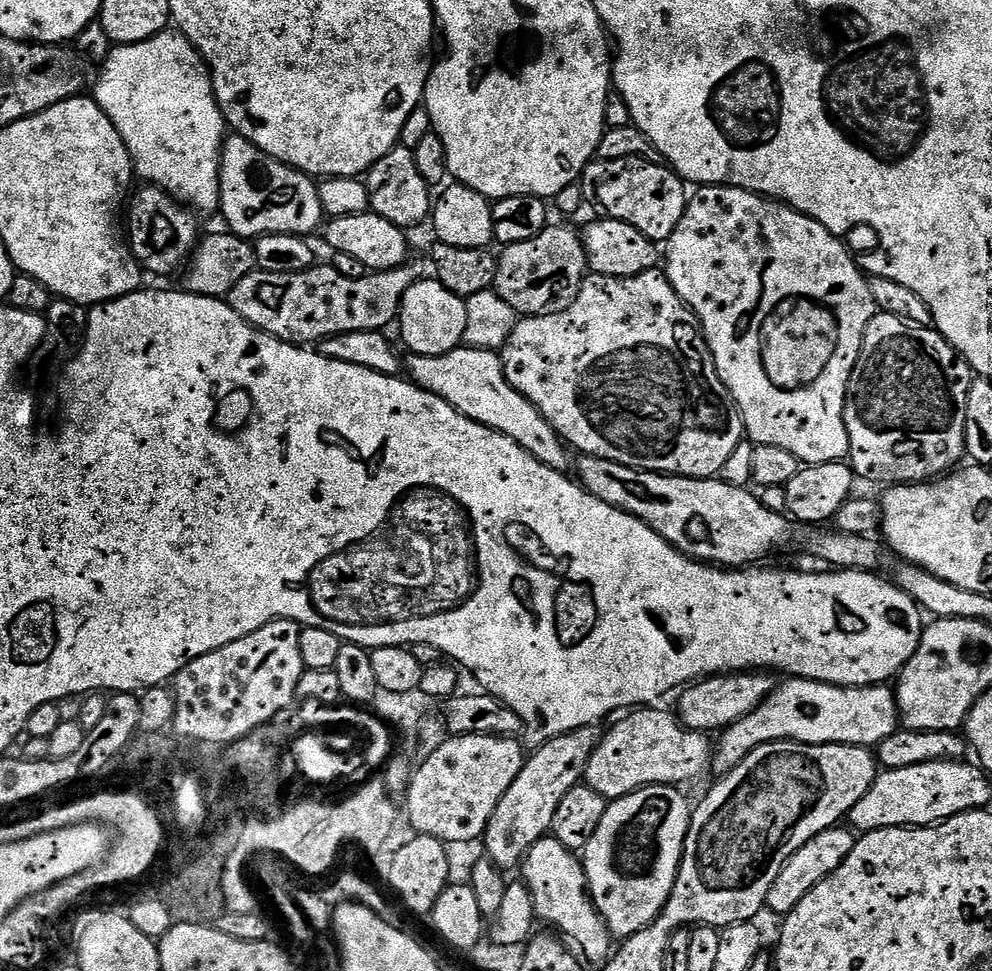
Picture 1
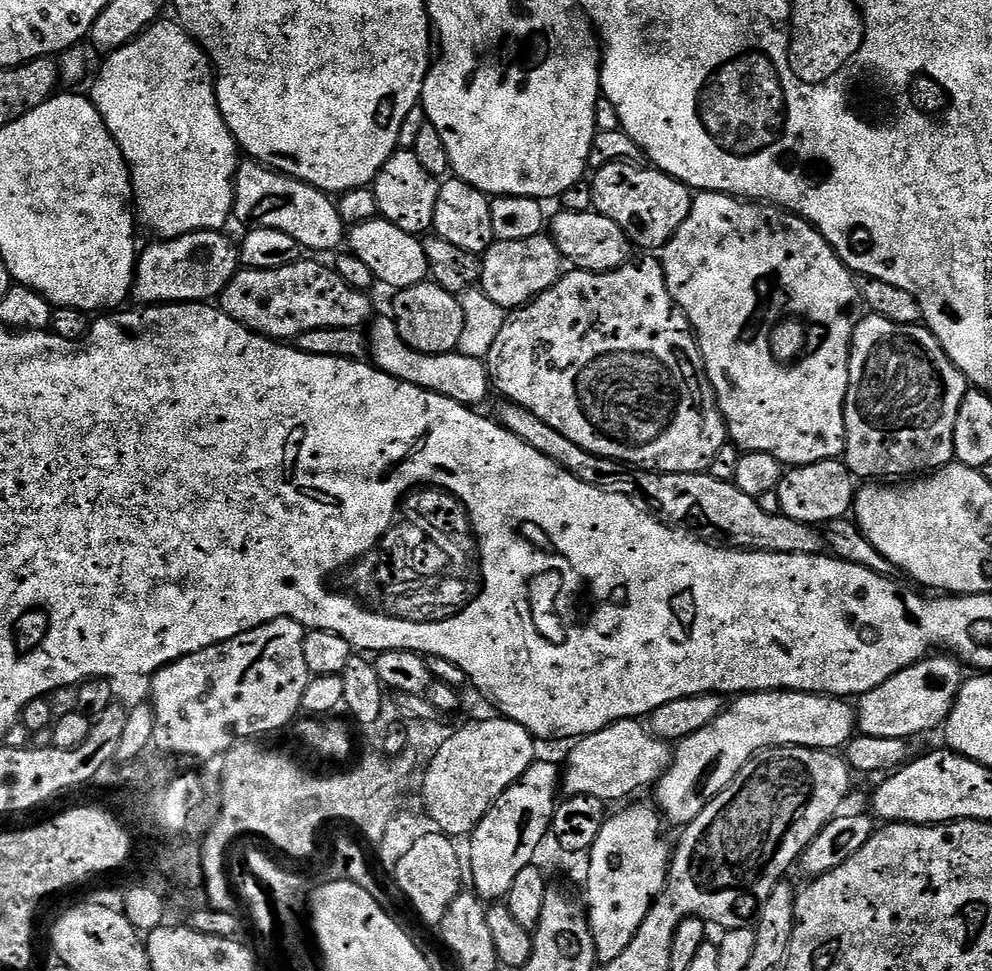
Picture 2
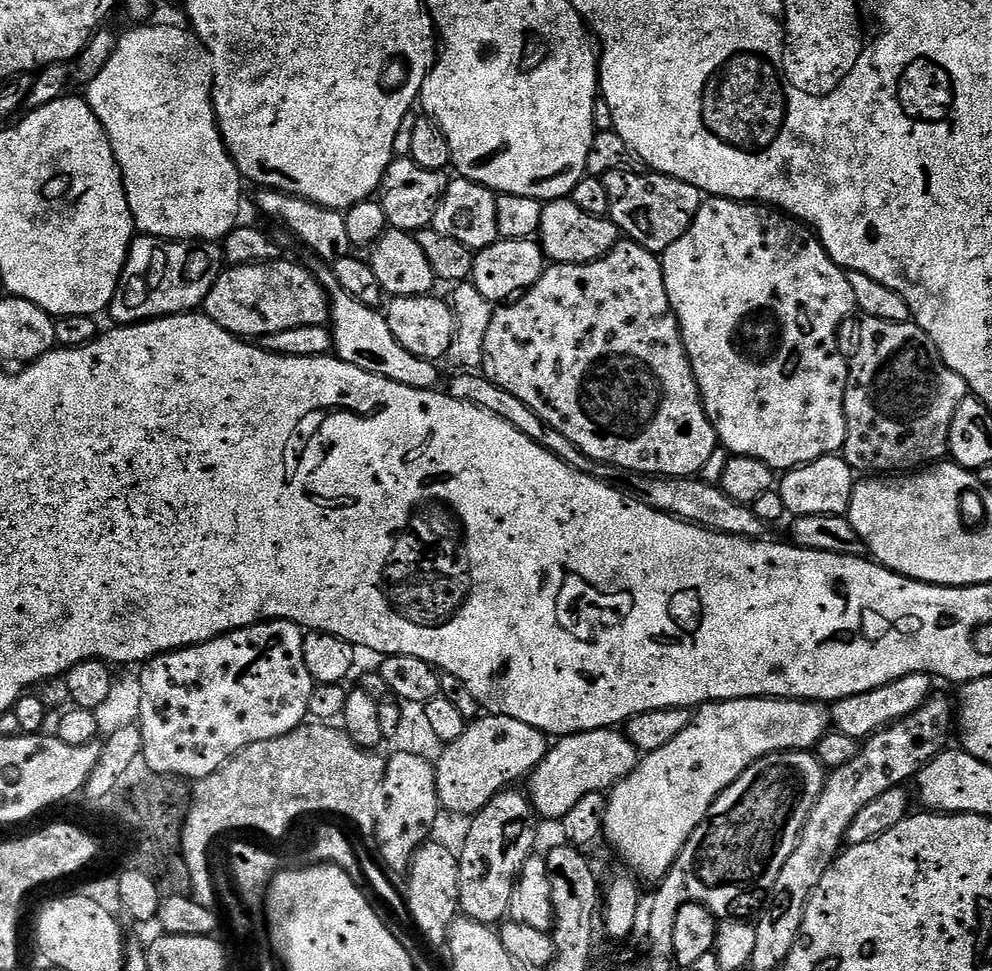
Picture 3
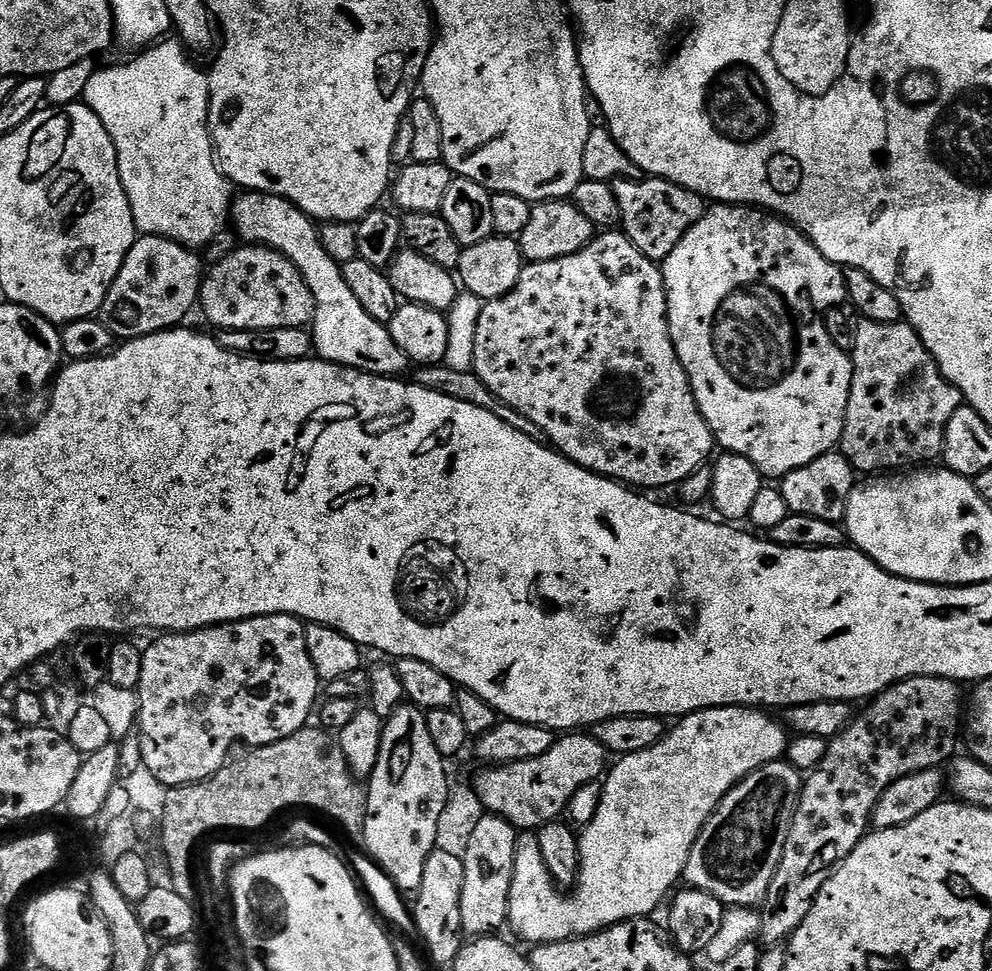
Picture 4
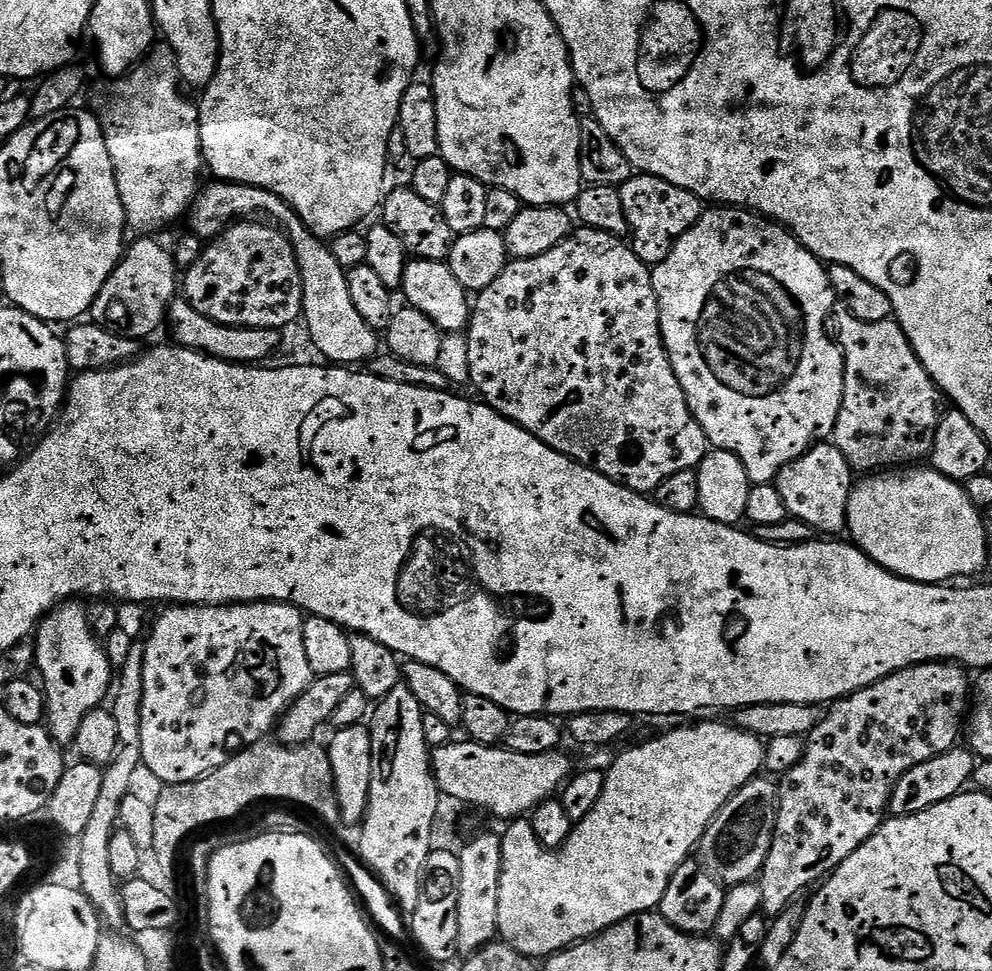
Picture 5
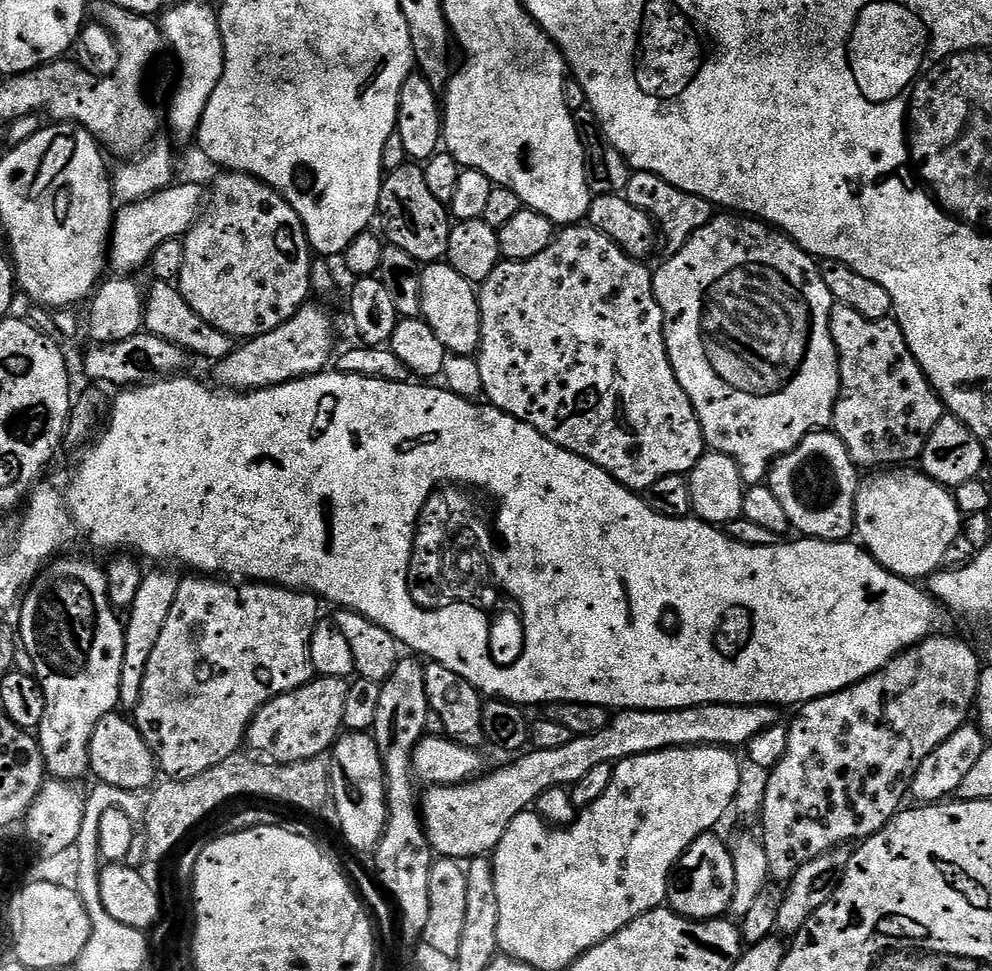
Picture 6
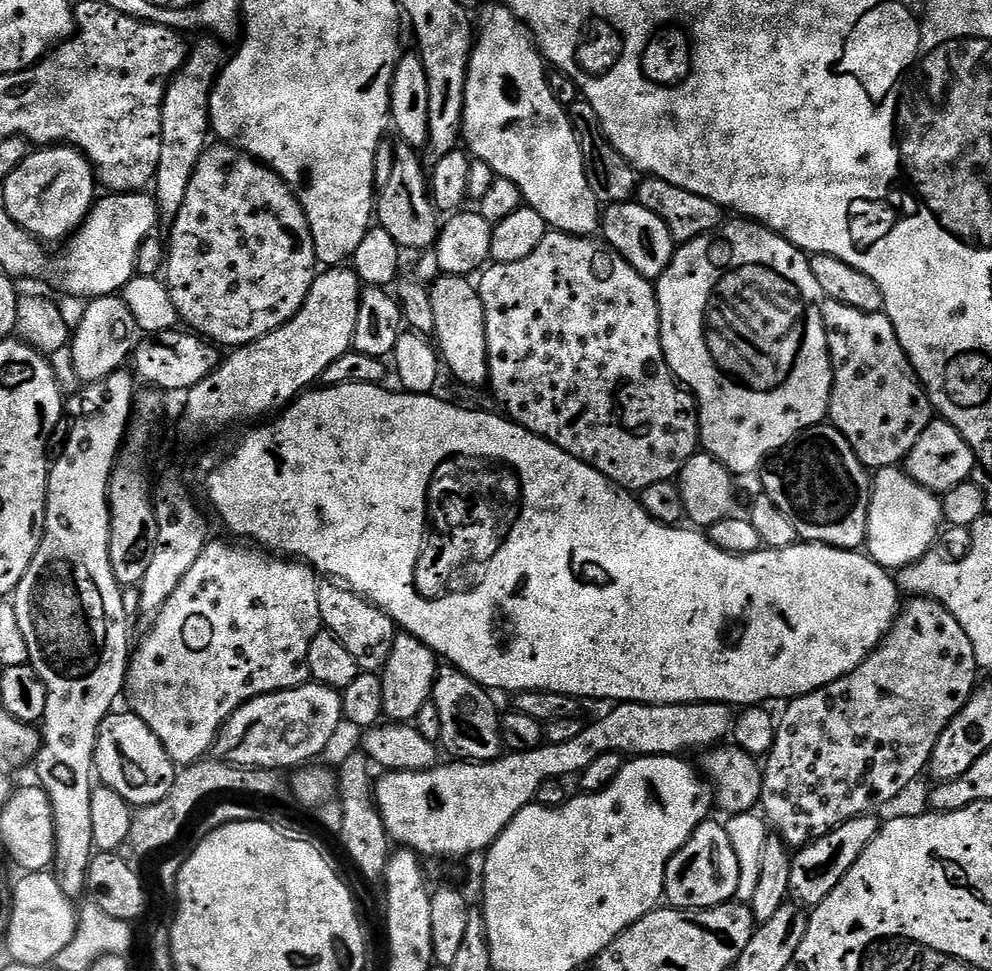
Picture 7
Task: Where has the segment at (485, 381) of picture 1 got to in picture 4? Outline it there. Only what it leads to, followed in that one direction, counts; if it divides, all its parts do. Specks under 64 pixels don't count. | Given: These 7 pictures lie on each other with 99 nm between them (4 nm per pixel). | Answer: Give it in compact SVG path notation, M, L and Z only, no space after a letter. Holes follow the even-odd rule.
M245 191L233 199L230 228L245 245L281 252L298 270L298 274L302 274L316 303L310 331L312 347L319 359L327 360L330 364L340 364L343 368L357 368L372 376L396 378L410 368L408 357L402 354L402 350L398 350L387 327L362 310L358 298L354 298L350 286L346 286L343 267L336 264L330 254L326 254L319 227L301 208L291 204L284 196L276 196L272 192Z

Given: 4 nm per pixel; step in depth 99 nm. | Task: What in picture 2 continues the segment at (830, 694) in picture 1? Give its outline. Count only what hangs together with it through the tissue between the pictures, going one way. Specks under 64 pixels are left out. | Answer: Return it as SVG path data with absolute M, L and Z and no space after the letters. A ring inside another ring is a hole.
M746 692L735 697L710 726L690 734L690 738L675 745L672 764L654 785L656 800L654 804L669 825L687 826L691 820L698 818L702 810L714 797L754 758L766 748L823 748L840 750L847 745L857 731L856 714L851 703L835 696L821 696L815 692Z

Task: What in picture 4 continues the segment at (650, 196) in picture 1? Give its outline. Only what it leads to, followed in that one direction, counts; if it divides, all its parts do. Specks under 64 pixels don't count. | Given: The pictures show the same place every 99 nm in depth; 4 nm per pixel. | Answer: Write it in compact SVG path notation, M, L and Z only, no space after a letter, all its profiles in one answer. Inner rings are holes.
M641 178L638 180L611 181L614 194L618 198L620 211L619 227L624 235L642 250L646 258L662 262L682 242L693 226L701 220L706 211L705 201L696 192L686 190L669 180Z

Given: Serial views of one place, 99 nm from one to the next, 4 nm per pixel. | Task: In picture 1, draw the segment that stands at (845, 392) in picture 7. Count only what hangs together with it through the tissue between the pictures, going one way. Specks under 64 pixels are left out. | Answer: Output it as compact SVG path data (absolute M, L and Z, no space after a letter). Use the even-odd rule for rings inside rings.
M877 311L876 317L866 326L866 334L862 342L862 350L858 354L858 362L850 374L850 382L846 390L846 402L844 403L844 421L848 437L852 443L850 453L850 467L857 477L869 480L872 484L884 484L883 486L895 486L898 484L923 484L931 482L945 474L951 473L957 467L961 459L965 459L964 435L966 434L966 398L972 389L974 373L971 366L965 360L961 360L948 341L936 331L935 327L912 328L909 324L902 323L898 318L890 314Z

